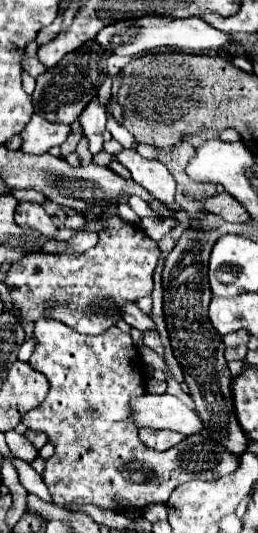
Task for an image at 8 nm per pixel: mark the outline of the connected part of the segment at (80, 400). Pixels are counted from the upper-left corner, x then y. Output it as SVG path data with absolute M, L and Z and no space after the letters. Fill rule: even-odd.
M37 320L35 322L35 352L29 358L31 368L45 374L49 380L47 398L23 416L27 430L37 430L47 434L49 442L55 446L55 454L45 462L43 482L47 484L53 502L59 506L85 506L95 504L99 508L117 510L141 510L147 504L165 504L171 492L189 480L215 480L237 470L239 460L229 454L223 446L203 438L203 434L193 434L191 444L181 444L181 448L169 448L157 452L151 448L141 448L135 424L129 412L129 400L145 394L143 364L139 352L133 346L129 334L123 334L117 326L99 336L85 336L57 320Z

